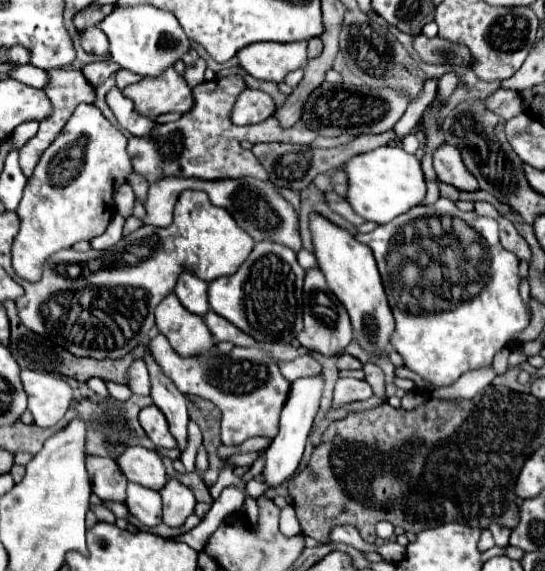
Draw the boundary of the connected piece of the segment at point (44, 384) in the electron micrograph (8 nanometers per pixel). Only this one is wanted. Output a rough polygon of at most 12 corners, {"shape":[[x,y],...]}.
{"shape":[[22,369],[28,410],[40,428],[58,424],[72,388],[55,372]]}

